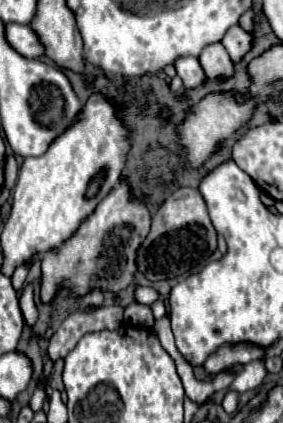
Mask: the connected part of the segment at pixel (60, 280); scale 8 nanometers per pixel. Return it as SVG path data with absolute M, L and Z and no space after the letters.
M119 183L63 247L41 257L41 301L51 303L61 287L71 289L75 299L85 297L93 289L109 293L123 291L135 279L135 257L149 233L149 225L151 215L147 207L131 199L127 183Z

